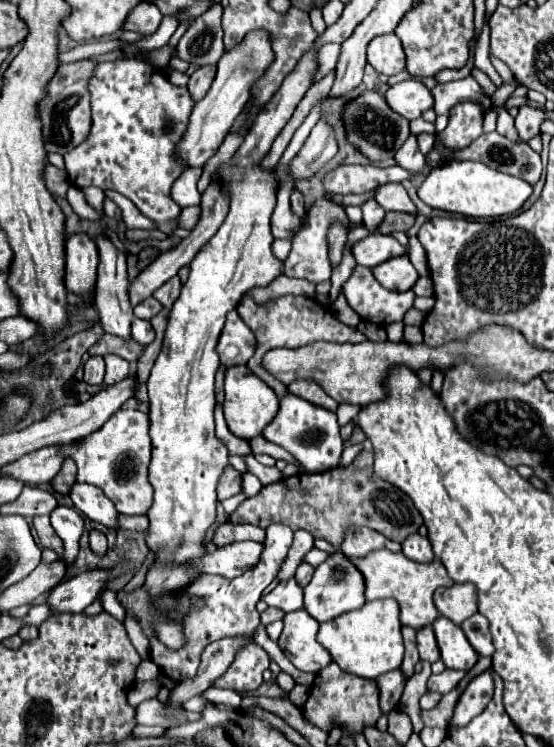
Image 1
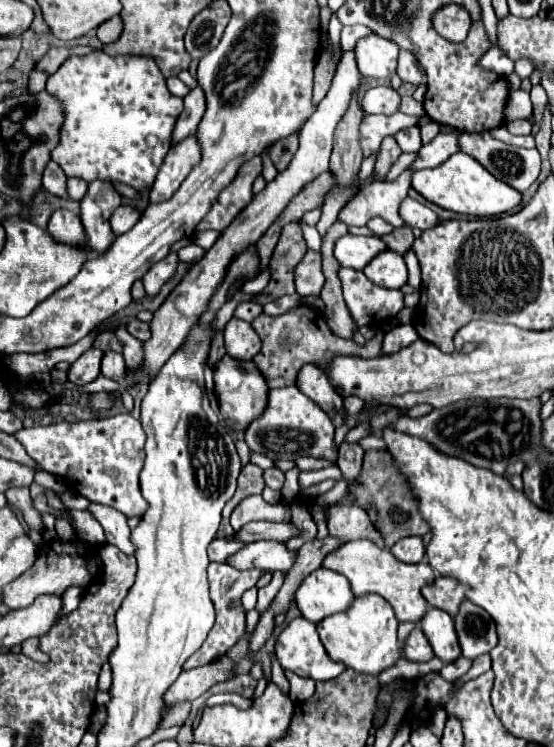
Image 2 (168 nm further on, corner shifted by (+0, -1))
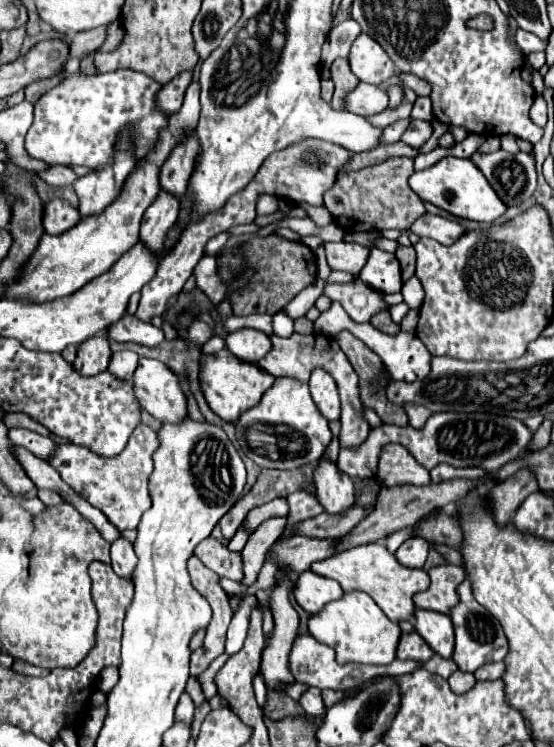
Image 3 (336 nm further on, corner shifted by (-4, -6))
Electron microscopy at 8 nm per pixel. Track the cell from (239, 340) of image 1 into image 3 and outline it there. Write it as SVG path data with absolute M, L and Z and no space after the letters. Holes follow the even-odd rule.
M236 330L230 332L226 338L226 348L240 360L244 362L252 362L256 364L260 358L266 356L266 352L270 350L270 338L264 332L258 330Z

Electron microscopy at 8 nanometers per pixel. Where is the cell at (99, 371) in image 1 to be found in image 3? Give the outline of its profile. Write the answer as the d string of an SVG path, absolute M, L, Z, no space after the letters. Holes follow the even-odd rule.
M96 334L78 348L74 368L82 376L96 376L106 370L110 356L112 356L112 352L110 352L108 340L102 334Z

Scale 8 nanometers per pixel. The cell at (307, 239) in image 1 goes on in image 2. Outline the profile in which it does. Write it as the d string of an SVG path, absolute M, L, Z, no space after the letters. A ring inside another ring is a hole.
M308 251L296 267L296 293L300 297L318 297L324 287L320 255Z

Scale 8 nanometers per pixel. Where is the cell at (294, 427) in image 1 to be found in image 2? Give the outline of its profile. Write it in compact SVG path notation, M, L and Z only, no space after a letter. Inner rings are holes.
M282 387L268 391L268 405L264 413L254 419L246 431L244 441L248 443L250 451L262 453L272 461L280 459L298 459L298 457L322 457L336 463L338 453L334 449L334 425L332 419L318 407L314 401L308 401L300 389Z

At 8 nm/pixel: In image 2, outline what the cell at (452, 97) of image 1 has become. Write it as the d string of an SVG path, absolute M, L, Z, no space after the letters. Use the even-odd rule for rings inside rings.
M492 47L482 59L480 59L480 65L486 67L486 69L492 69L492 71L508 77L514 71L514 61L500 49L500 47Z

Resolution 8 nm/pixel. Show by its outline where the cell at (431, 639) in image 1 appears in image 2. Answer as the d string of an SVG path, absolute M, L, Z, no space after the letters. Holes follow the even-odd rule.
M416 627L406 637L402 651L404 651L404 657L410 659L410 661L430 661L434 657L434 651L432 651L432 647L430 647L430 643L424 637L424 633L422 633L420 627Z

